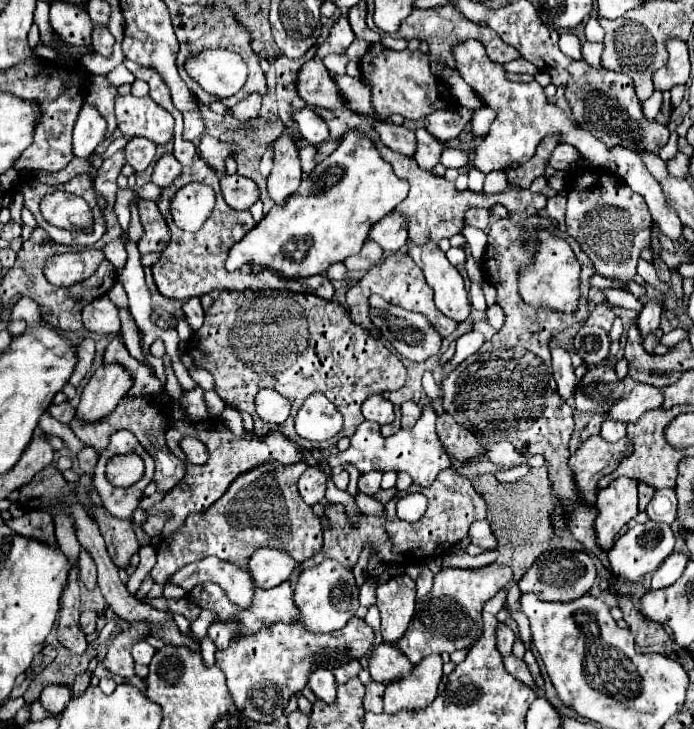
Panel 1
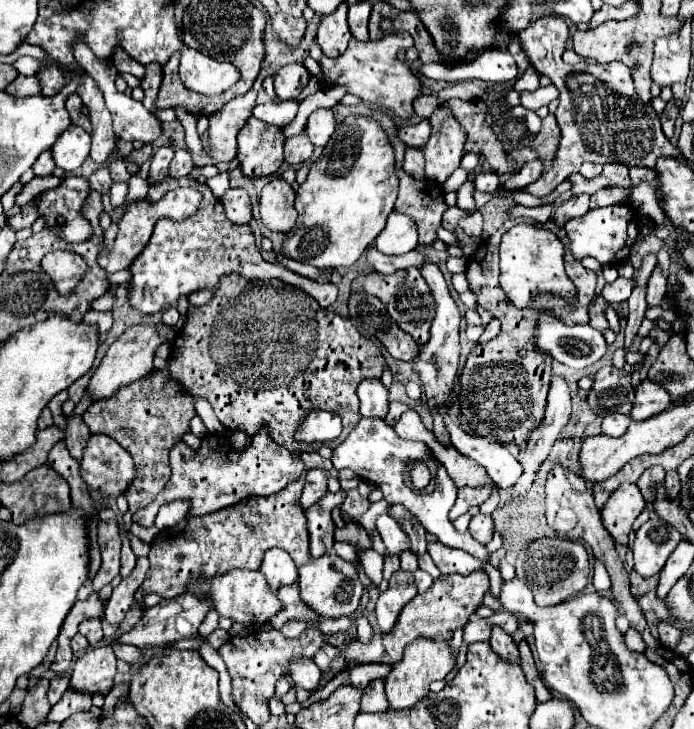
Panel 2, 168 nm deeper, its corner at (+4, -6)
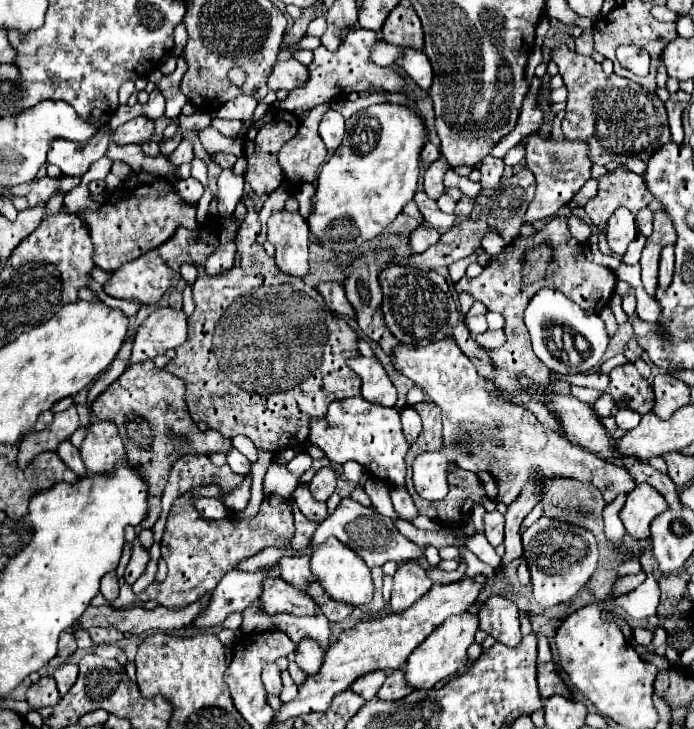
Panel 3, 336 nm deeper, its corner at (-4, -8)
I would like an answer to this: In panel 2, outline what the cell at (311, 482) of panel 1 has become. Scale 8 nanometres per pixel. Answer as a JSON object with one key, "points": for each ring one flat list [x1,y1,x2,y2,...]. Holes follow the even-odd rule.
{"points":[[310,469,306,473,306,485,304,485,304,491,300,497,300,505,304,509,308,509,314,503,318,503,324,495,326,495,326,471]]}

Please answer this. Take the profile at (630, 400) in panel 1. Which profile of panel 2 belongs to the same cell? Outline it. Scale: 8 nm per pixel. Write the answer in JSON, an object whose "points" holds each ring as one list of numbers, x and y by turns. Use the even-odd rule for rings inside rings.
{"points":[[644,379,638,387,636,387,636,399,630,411,630,419,634,421,646,421,662,411,666,411,670,407,672,399,670,395,656,383]]}

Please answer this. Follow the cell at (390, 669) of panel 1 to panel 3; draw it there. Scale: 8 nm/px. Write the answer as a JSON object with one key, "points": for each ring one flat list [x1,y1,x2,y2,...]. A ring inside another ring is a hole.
{"points":[[372,671,372,673,366,673,366,675,358,677,358,679,350,685,350,689,352,689,354,693,358,693,360,697,364,697,366,701,370,701,370,699,376,697,376,693,378,693,378,689,382,687,384,679,386,679,386,673,384,673,384,671]]}

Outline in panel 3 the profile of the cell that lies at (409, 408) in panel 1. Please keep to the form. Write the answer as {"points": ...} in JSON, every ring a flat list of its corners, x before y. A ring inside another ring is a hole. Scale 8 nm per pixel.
{"points":[[404,407,400,411,402,417,402,429,404,429,404,437,408,443,414,443,422,431,422,419,420,415,412,409,412,407]]}

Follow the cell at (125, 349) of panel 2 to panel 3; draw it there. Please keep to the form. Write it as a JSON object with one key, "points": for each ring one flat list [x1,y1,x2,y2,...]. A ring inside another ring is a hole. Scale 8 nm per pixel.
{"points":[[172,307,156,309,148,319,140,323,136,331,130,365,154,359,156,355,162,355,168,349,176,349,180,343,184,343,186,321,188,317,184,311,176,311]]}

